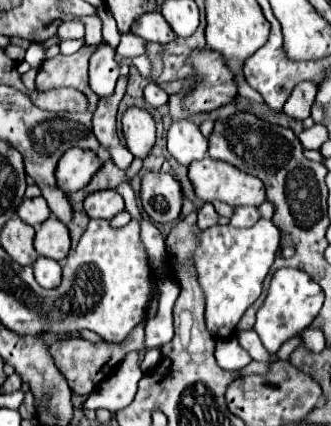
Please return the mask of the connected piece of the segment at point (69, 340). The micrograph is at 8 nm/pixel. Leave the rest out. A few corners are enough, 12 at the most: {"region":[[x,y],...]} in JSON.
{"region":[[143,327],[123,343],[57,339],[49,347],[71,389],[95,389],[125,353],[143,349]]}

